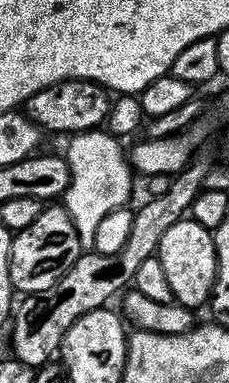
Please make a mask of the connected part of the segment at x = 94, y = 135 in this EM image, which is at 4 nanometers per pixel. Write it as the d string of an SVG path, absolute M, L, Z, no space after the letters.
M106 130L77 132L70 137L65 151L65 159L69 166L69 186L61 197L61 203L67 209L69 218L73 218L73 226L77 226L77 234L81 238L84 250L95 247L97 226L105 214L116 212L124 207L131 196L131 176L133 169L129 163L128 153L118 139Z

